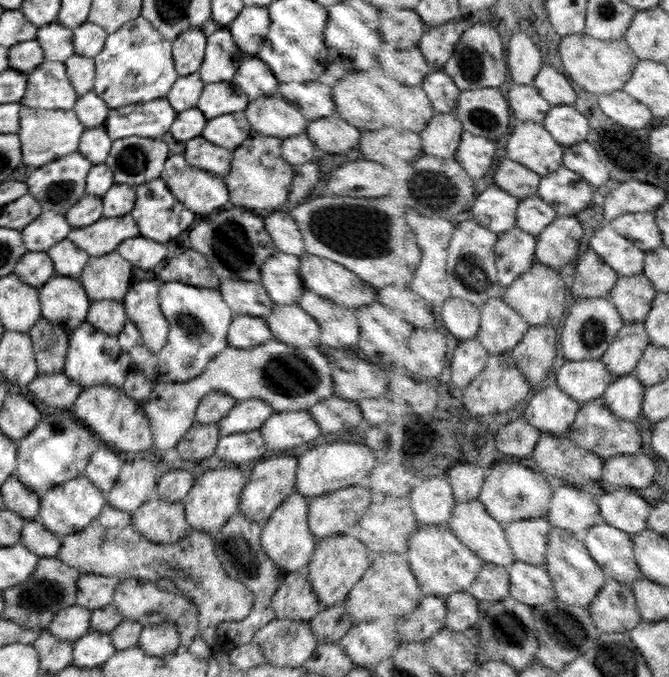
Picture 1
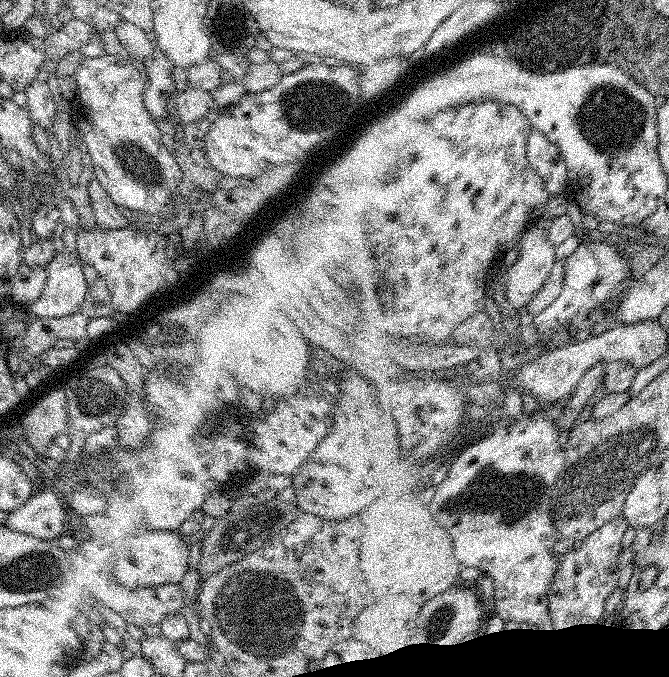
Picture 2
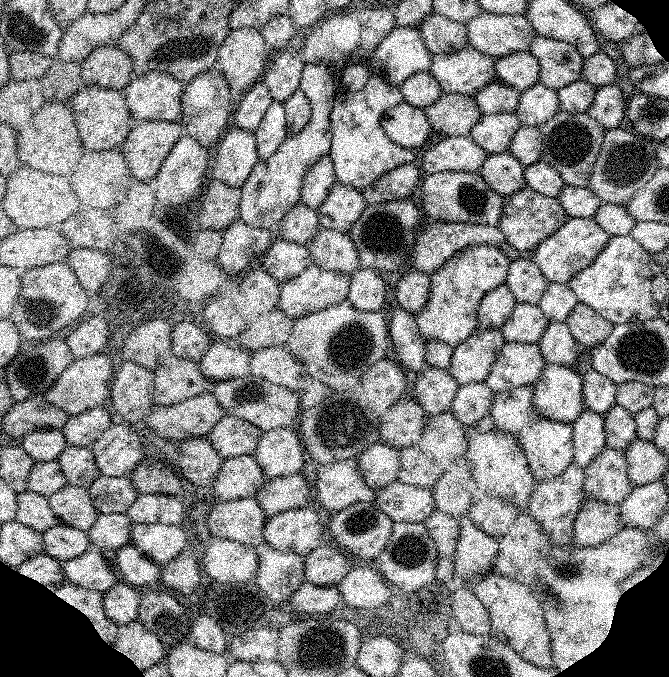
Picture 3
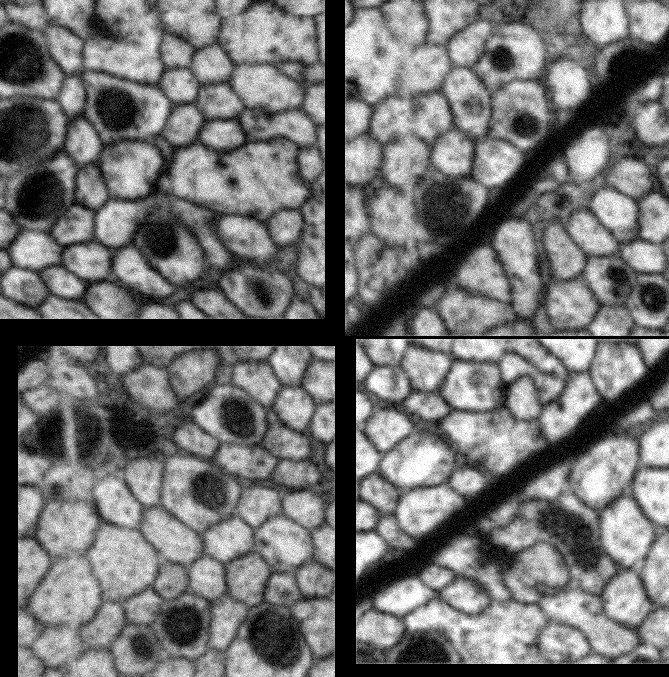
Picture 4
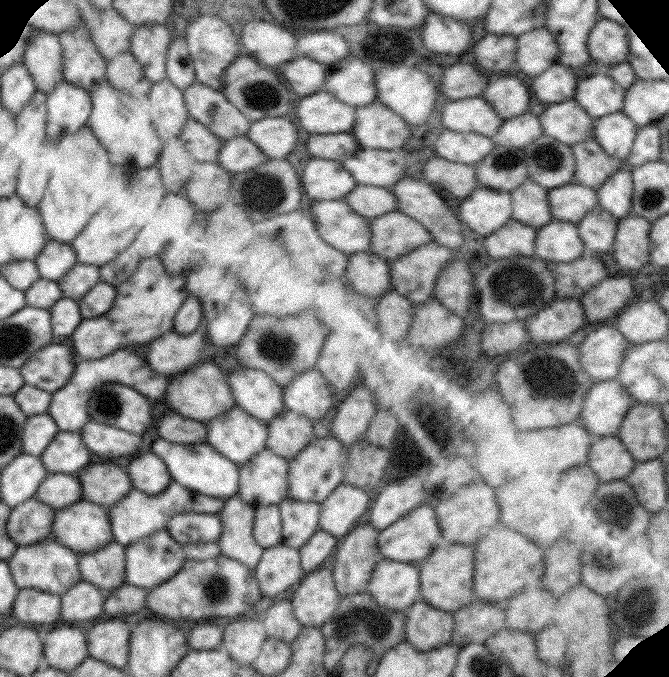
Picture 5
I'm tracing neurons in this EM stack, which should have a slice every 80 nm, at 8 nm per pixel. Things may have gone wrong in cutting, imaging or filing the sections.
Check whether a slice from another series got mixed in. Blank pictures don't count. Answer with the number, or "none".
2

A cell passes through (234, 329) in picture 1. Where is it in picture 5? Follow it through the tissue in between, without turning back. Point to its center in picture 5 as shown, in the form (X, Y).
(263, 481)

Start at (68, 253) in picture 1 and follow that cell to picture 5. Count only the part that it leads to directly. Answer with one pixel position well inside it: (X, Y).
(57, 491)

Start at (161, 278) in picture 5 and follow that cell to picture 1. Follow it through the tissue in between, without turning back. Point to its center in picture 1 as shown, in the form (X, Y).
(200, 155)

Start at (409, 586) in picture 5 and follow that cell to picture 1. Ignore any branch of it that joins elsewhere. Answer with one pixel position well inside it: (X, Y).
(285, 536)

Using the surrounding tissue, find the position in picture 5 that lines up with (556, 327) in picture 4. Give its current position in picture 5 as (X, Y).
(485, 234)

